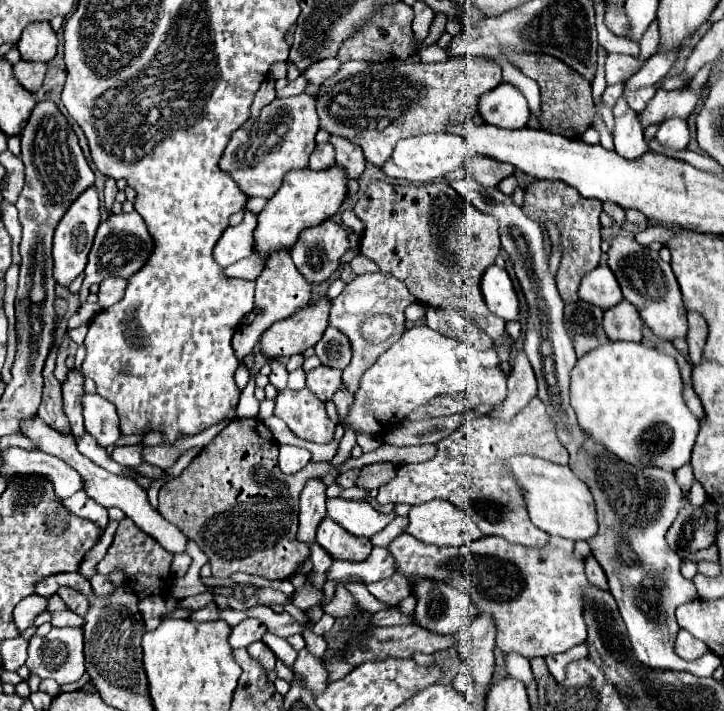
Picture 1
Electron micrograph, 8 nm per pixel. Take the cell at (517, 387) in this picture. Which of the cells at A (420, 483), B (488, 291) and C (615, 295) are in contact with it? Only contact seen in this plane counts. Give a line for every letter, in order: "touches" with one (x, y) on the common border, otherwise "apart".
A: touches (514, 416)
B: apart
C: apart

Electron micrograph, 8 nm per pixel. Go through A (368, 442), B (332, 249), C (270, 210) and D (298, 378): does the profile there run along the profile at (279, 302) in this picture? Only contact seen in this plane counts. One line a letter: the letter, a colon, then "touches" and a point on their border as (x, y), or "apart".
A: apart
B: touches (297, 269)
C: touches (276, 251)
D: apart

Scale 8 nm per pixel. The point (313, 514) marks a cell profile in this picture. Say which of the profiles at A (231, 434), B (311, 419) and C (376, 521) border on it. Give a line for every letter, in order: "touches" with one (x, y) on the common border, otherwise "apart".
A: touches (298, 510)
B: apart
C: touches (326, 507)

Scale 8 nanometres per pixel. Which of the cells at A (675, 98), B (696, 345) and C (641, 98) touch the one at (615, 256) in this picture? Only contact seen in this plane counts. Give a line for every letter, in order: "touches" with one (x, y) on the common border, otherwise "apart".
A: apart
B: touches (687, 324)
C: apart

